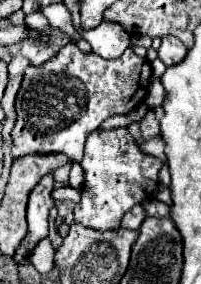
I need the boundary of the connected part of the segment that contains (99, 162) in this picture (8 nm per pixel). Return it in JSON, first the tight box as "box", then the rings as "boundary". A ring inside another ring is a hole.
{"box":[75,127,163,231],"boundary":[[[119,127],[111,131],[93,131],[87,139],[85,157],[81,161],[85,183],[81,187],[81,201],[75,205],[75,223],[99,231],[113,231],[121,227],[123,215],[131,211],[133,205],[153,197],[153,191],[159,185],[157,175],[161,165],[163,163],[157,157],[145,155],[137,143],[133,143],[127,129]]]}

